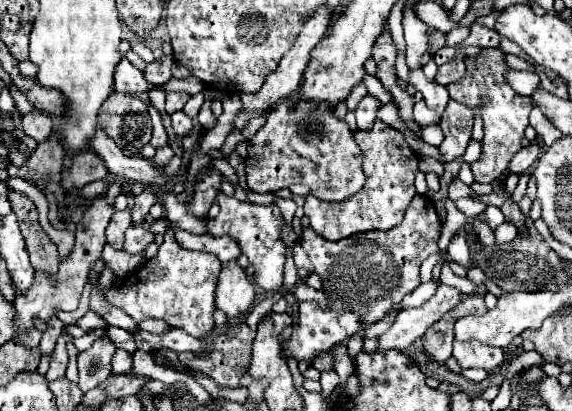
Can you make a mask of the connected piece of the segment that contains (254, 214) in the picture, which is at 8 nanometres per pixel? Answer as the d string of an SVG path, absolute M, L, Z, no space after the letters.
M223 194L217 196L217 204L221 208L217 218L207 222L207 226L211 226L211 234L231 236L239 244L241 252L253 264L255 282L263 290L279 290L283 286L283 264L285 264L285 244L281 240L281 228L283 228L285 222L283 222L279 208L275 204L255 206L255 204L239 202L237 198L233 198L233 196L229 198L229 196L223 196Z

